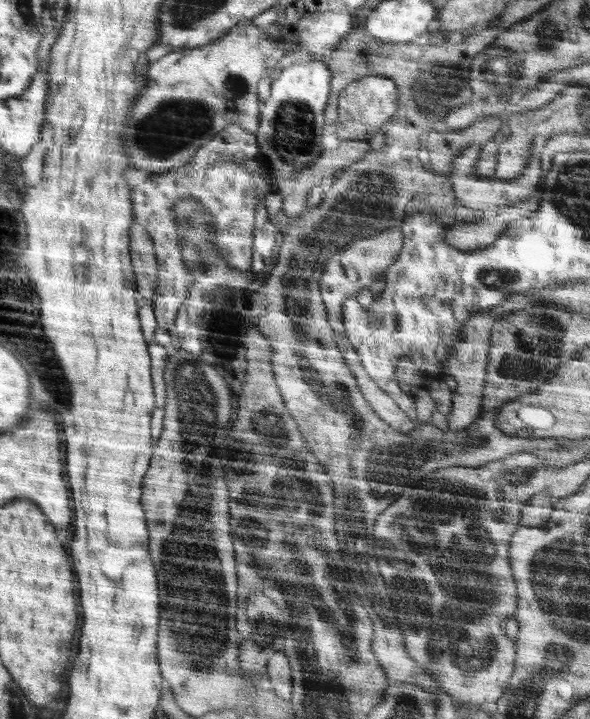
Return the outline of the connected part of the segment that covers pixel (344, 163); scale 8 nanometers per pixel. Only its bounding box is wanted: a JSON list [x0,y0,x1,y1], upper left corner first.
[281,140,370,222]

